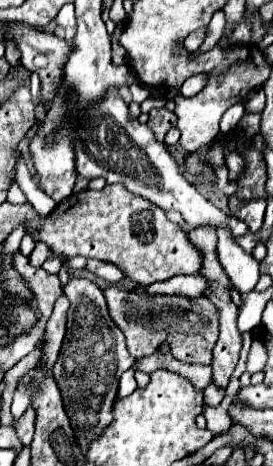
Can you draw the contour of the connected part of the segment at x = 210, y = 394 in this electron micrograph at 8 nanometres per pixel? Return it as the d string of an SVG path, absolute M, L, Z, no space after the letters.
M209 383L209 385L205 387L203 395L205 395L205 405L217 407L217 405L223 401L223 397L225 397L225 389L219 389L215 383Z

